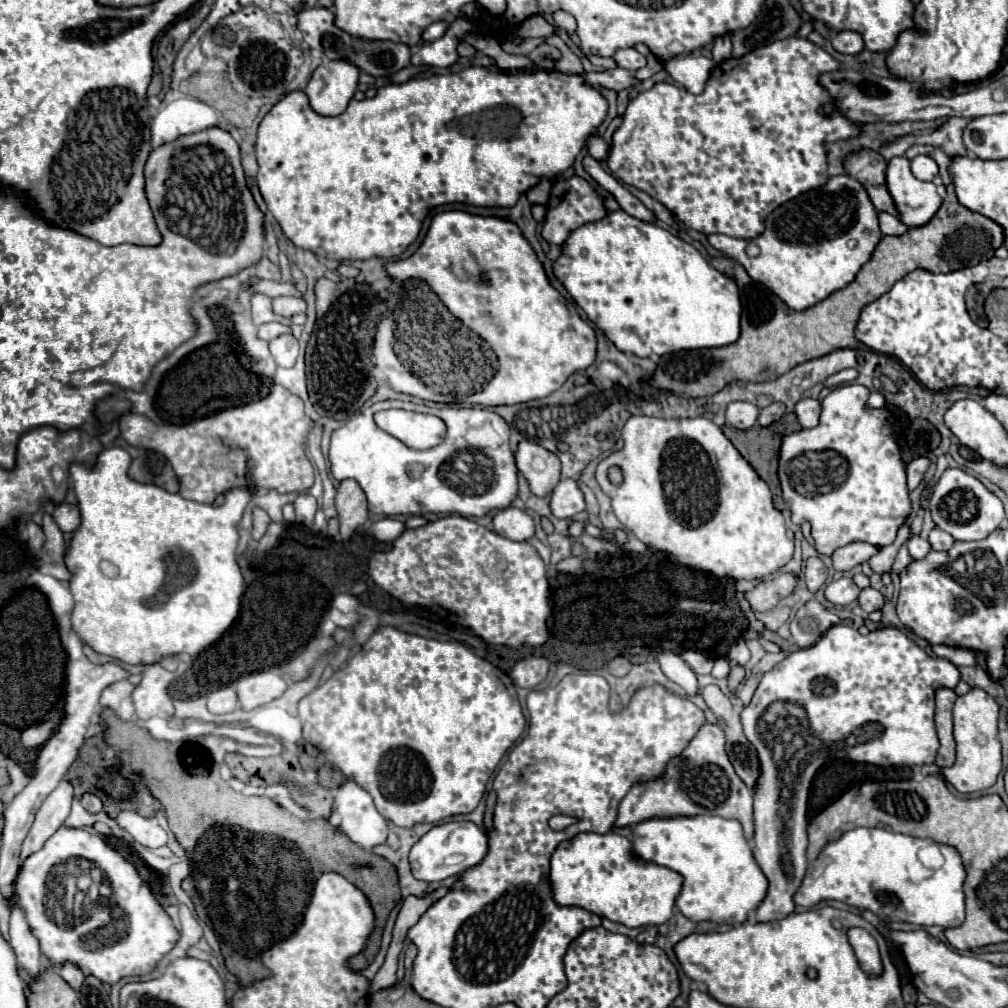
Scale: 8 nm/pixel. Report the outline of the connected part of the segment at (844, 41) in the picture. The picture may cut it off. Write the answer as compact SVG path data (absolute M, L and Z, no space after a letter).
M841 30L841 32L835 32L831 36L831 44L837 52L857 54L863 50L863 36L859 32L853 32L853 30Z

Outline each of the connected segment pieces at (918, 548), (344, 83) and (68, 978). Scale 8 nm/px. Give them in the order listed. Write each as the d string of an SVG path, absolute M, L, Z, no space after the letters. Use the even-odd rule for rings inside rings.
M913 536L913 538L909 538L907 548L909 548L909 554L911 554L913 558L925 558L925 556L931 552L931 544L929 544L929 540L925 540L925 538L921 538L921 536Z
M325 60L311 76L305 94L315 112L325 116L341 114L353 98L361 70L343 60Z
M63 962L63 964L59 966L59 974L61 974L61 978L63 978L67 984L71 984L75 990L79 990L81 984L83 984L83 980L85 980L85 974L81 972L81 968L75 966L75 964L71 964L71 962Z

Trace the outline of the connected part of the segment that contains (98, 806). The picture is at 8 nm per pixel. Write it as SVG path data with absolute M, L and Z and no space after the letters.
M83 794L81 804L83 804L83 808L89 810L91 814L99 814L99 812L103 810L103 804L101 804L101 800L99 800L95 794Z

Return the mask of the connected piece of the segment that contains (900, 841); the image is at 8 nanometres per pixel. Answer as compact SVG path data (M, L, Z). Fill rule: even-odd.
M853 828L841 834L837 840L831 840L823 846L817 860L811 862L807 874L793 896L797 906L815 906L821 900L841 900L849 906L871 910L881 920L887 922L911 922L919 926L941 926L955 928L965 922L965 900L963 900L963 880L965 866L955 848L935 844L937 846L937 862L939 866L929 868L921 862L919 852L933 846L935 842L929 838L913 838L907 834L889 832L883 828Z

